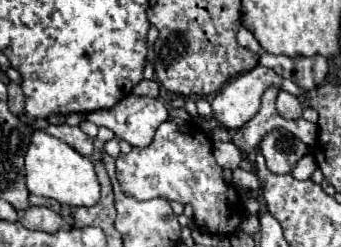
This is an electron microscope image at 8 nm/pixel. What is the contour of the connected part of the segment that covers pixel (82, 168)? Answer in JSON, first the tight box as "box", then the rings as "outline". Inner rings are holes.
{"box":[26,131,100,207],"outline":[[[44,131],[32,133],[32,143],[26,153],[26,185],[30,193],[56,199],[68,207],[92,207],[100,201],[100,183],[92,161]]]}

